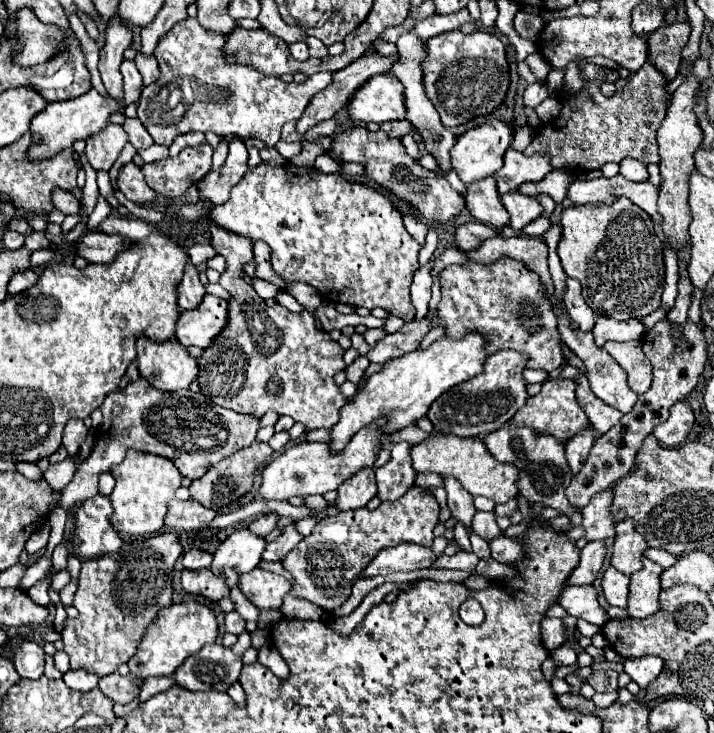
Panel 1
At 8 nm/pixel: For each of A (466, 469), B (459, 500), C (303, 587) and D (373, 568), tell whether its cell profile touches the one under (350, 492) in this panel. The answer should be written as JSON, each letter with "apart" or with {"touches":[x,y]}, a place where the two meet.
{"A":"apart","B":"apart","C":{"touches":[351,509]},"D":"apart"}

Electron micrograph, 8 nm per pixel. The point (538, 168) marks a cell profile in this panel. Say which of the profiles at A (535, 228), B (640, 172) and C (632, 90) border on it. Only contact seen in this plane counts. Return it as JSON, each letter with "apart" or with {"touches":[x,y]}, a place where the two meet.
{"A":"apart","B":"apart","C":{"touches":[541,153]}}

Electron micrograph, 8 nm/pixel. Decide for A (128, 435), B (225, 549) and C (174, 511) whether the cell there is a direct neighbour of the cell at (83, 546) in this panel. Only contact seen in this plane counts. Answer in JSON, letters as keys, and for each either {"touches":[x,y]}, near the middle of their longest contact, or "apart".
{"A":{"touches":[91,496]},"B":"apart","C":"apart"}

